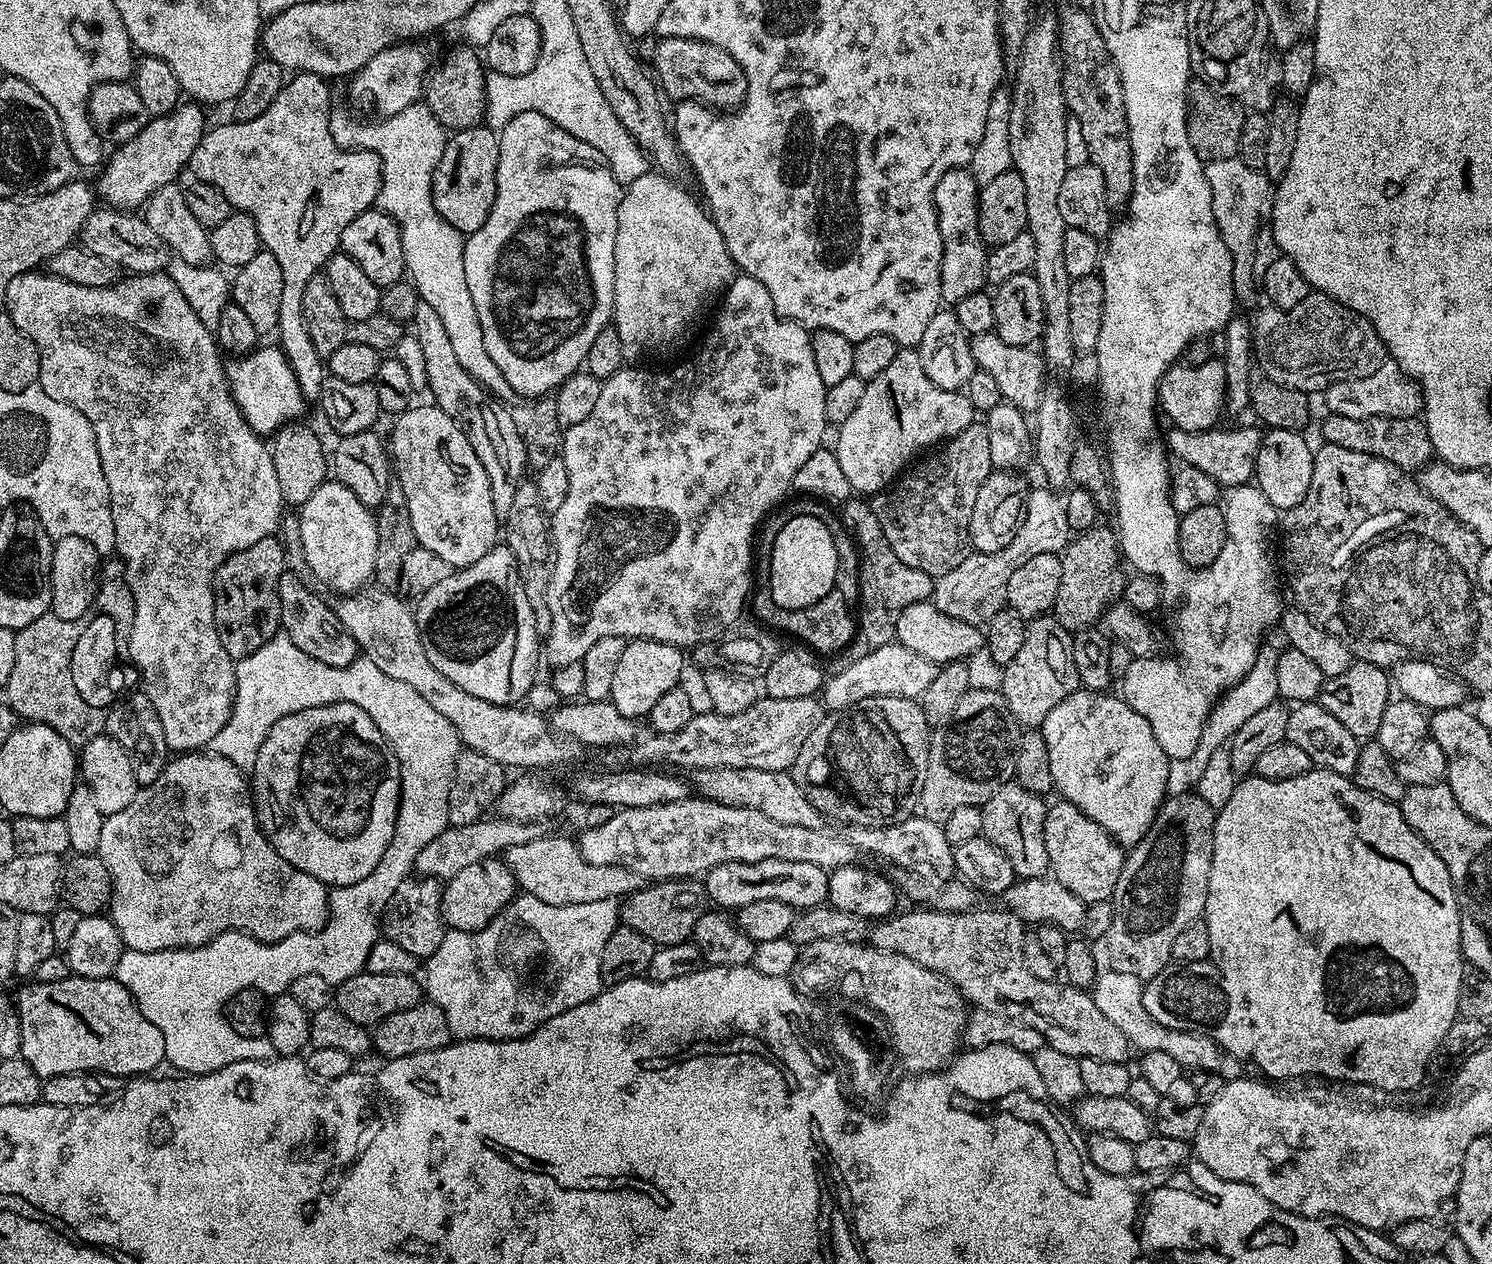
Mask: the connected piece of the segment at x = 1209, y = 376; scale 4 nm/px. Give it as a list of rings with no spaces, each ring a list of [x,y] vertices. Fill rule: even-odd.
[[[1223,359],[1202,362],[1202,366],[1190,366],[1177,362],[1166,370],[1160,379],[1158,408],[1172,419],[1175,427],[1187,432],[1205,432],[1221,423],[1220,415],[1226,412],[1226,366]]]

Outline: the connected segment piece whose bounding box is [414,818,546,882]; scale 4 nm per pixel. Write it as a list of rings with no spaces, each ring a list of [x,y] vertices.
[[[485,818],[466,826],[445,828],[442,834],[438,834],[438,838],[434,838],[434,842],[428,843],[422,849],[422,854],[418,854],[414,865],[415,871],[421,877],[447,882],[450,878],[454,878],[454,874],[458,874],[458,870],[466,870],[466,866],[474,866],[474,862],[499,857],[510,846],[522,846],[526,842],[534,842],[546,832],[545,825],[540,822],[523,824],[517,820],[492,819]]]

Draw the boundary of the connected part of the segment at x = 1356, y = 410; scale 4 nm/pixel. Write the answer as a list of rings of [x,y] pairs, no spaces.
[[[1386,362],[1374,374],[1366,374],[1366,378],[1354,378],[1333,382],[1329,388],[1323,389],[1324,404],[1327,411],[1342,418],[1406,418],[1419,417],[1424,406],[1424,393],[1419,384],[1407,376],[1394,362]]]

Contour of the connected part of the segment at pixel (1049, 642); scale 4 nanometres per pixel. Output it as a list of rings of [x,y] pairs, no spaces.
[[[1045,614],[1027,625],[1018,655],[1003,665],[1004,701],[1010,714],[1014,714],[1016,723],[1025,729],[1039,729],[1046,714],[1050,714],[1058,702],[1081,687],[1078,670],[1074,670],[1072,638],[1073,633],[1067,632],[1056,619]]]

